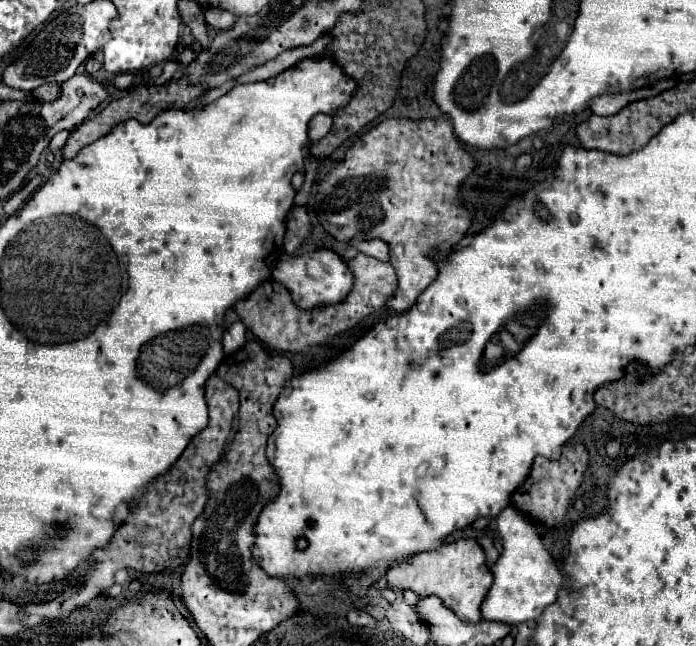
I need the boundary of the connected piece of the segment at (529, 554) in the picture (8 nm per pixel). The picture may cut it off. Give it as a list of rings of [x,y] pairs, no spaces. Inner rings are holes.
[[[507,506],[505,510],[501,510],[497,524],[503,540],[503,552],[491,566],[493,586],[487,598],[483,600],[483,620],[505,622],[511,626],[527,620],[537,620],[543,614],[543,610],[555,602],[557,592],[563,584],[563,576],[555,560],[543,546],[543,540],[533,528],[533,524],[529,520],[523,520],[521,512],[515,506]]]

